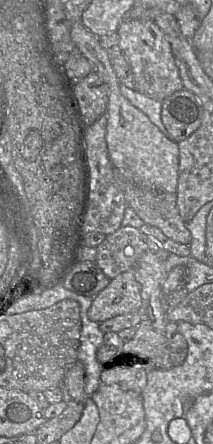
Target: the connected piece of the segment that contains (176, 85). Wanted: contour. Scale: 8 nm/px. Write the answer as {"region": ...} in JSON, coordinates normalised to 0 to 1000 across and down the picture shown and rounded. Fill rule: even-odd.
{"region":[[[582,43],[549,68],[563,110],[620,153],[634,200],[667,212],[765,227],[826,205],[864,200],[803,101],[718,45]]]}

